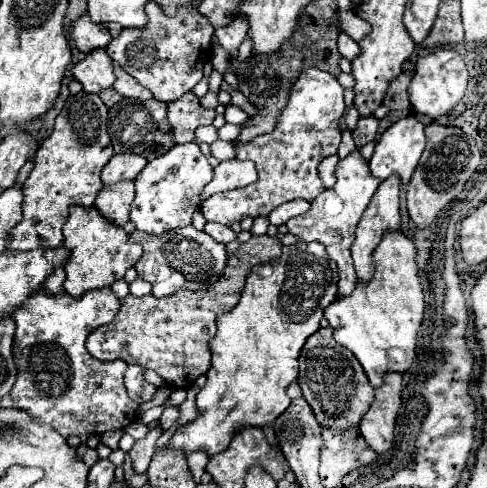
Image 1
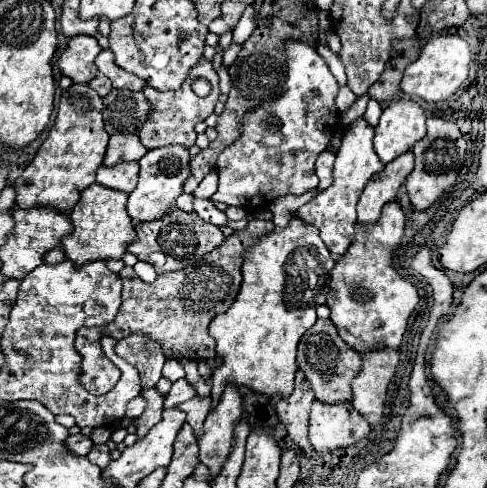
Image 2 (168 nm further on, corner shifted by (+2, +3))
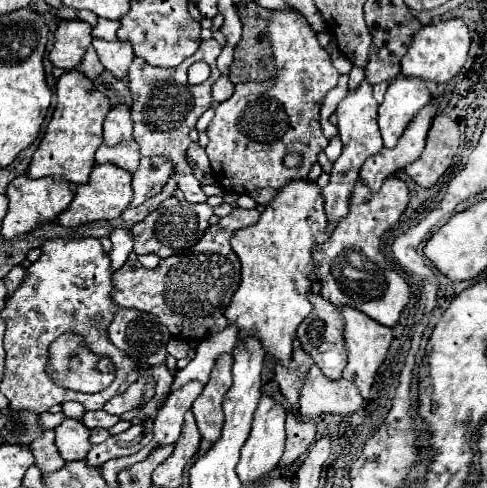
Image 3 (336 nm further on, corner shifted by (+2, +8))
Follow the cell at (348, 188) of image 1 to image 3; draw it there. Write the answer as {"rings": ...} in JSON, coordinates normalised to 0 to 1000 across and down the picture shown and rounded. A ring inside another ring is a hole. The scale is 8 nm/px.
{"rings":[[[747,164],[739,172],[739,180],[731,189],[715,189],[715,197],[694,213],[690,221],[690,238],[694,238],[694,270],[702,283],[702,316],[698,324],[686,332],[682,357],[678,357],[678,373],[674,381],[661,389],[665,402],[665,430],[669,430],[669,447],[674,459],[694,459],[698,451],[706,451],[719,434],[719,406],[723,406],[723,385],[731,381],[735,369],[735,352],[743,344],[743,336],[776,316],[784,307],[784,287],[780,287],[780,270],[772,262],[772,230],[776,230],[776,213],[764,201],[764,176]]]}

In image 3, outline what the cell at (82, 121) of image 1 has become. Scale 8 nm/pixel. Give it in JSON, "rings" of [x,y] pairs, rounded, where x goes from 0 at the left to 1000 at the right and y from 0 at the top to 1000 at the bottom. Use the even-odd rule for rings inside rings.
{"rings":[[[144,143],[131,148],[115,172],[119,213],[107,234],[107,246],[94,262],[94,275],[66,320],[53,361],[57,365],[119,365],[144,377],[177,377],[193,344],[193,311],[209,299],[209,254],[226,230],[222,201],[193,180],[193,168],[181,164],[168,148]]]}

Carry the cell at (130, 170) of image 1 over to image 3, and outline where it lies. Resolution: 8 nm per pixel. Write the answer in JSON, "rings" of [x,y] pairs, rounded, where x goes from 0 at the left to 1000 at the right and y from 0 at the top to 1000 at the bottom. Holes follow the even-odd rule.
{"rings":[[[238,217],[222,230],[214,250],[214,295],[238,299],[246,291],[267,291],[275,287],[271,266],[275,266],[275,250],[267,242],[267,225],[255,217]]]}

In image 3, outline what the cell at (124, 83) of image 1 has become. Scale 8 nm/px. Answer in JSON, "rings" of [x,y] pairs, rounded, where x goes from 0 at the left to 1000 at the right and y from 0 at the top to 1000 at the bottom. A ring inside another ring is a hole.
{"rings":[[[193,82],[189,94],[197,98],[197,111],[218,143],[226,143],[242,164],[263,156],[263,139],[275,123],[275,107],[267,90],[251,90],[246,82],[234,82],[234,86]]]}

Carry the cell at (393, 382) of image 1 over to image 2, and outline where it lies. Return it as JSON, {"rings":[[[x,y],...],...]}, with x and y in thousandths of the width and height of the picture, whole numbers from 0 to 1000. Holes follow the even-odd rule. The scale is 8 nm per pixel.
{"rings":[[[764,715],[743,732],[743,756],[723,781],[723,830],[760,867],[784,859],[793,793],[817,748],[813,715]]]}

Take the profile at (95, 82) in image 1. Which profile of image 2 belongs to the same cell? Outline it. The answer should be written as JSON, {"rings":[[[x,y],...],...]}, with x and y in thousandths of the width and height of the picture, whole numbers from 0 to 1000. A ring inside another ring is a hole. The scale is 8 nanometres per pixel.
{"rings":[[[156,72],[140,80],[136,105],[119,121],[119,137],[127,154],[144,158],[152,170],[181,170],[197,154],[193,121],[209,105],[197,76]]]}

